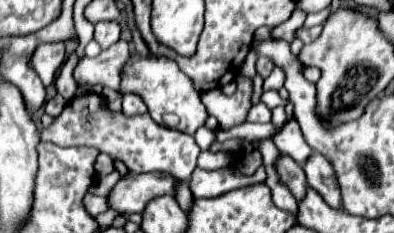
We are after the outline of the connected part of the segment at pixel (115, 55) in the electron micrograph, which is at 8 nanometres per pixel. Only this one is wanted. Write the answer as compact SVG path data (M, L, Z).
M118 40L112 48L104 50L96 58L84 58L78 62L74 70L74 78L78 84L102 84L118 90L122 80L122 68L130 58L130 46L124 40Z

